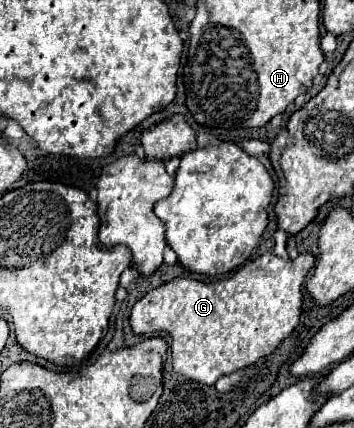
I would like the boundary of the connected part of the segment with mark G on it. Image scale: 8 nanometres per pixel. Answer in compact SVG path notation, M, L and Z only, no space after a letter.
M267 252L213 284L175 278L151 290L133 306L131 330L135 334L167 332L173 340L173 370L189 380L213 386L217 378L269 356L293 332L301 316L303 282L313 262L311 254L283 260Z

